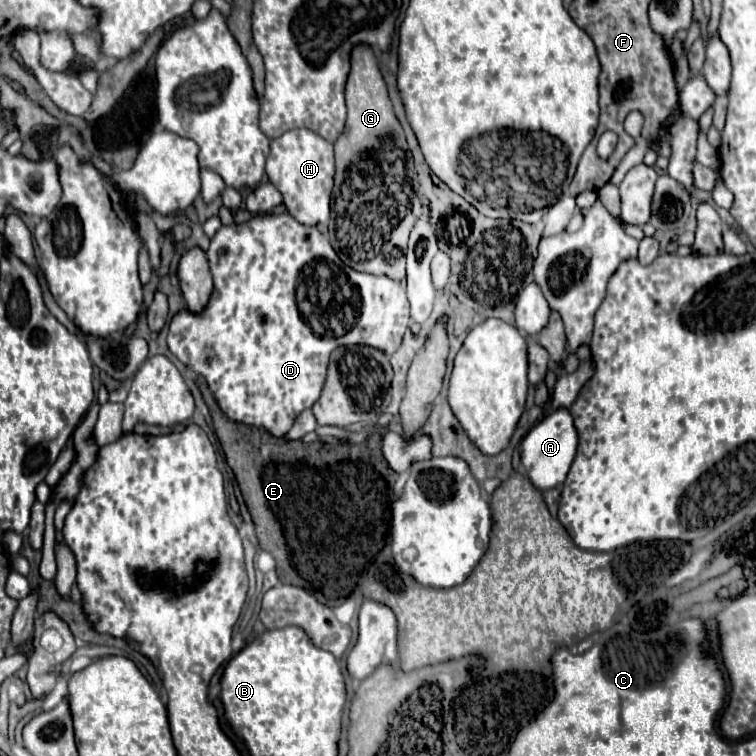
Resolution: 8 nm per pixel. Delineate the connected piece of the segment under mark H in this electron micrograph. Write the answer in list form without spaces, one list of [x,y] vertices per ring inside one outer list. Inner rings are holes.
[[[293,129],[271,141],[267,177],[281,191],[287,211],[303,225],[327,223],[331,215],[331,189],[335,177],[333,143],[311,129]]]

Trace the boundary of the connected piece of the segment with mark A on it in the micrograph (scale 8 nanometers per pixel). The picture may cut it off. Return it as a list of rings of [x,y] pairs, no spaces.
[[[557,409],[551,415],[545,415],[521,443],[521,461],[523,461],[523,467],[527,467],[529,479],[533,481],[533,485],[537,485],[537,489],[541,491],[563,485],[569,473],[569,467],[575,459],[577,445],[579,445],[579,433],[573,425],[573,417],[569,409]]]

